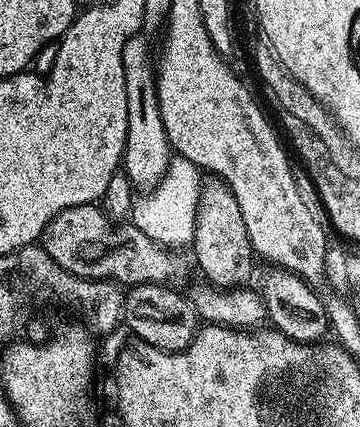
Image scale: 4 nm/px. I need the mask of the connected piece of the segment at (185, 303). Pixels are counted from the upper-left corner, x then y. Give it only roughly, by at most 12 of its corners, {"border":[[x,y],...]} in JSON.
{"border":[[167,284],[125,292],[124,327],[164,352],[188,348],[192,299]]}

